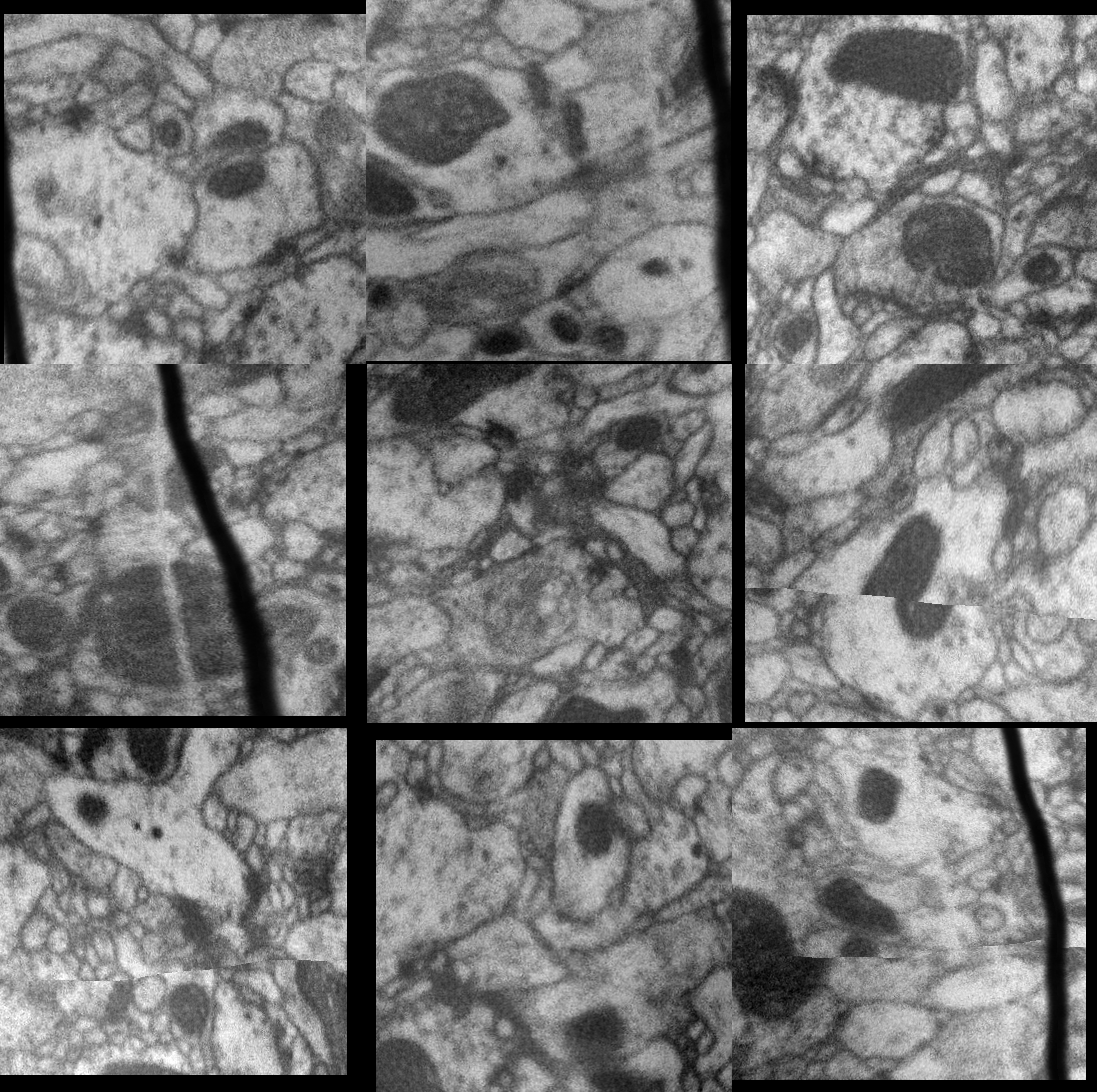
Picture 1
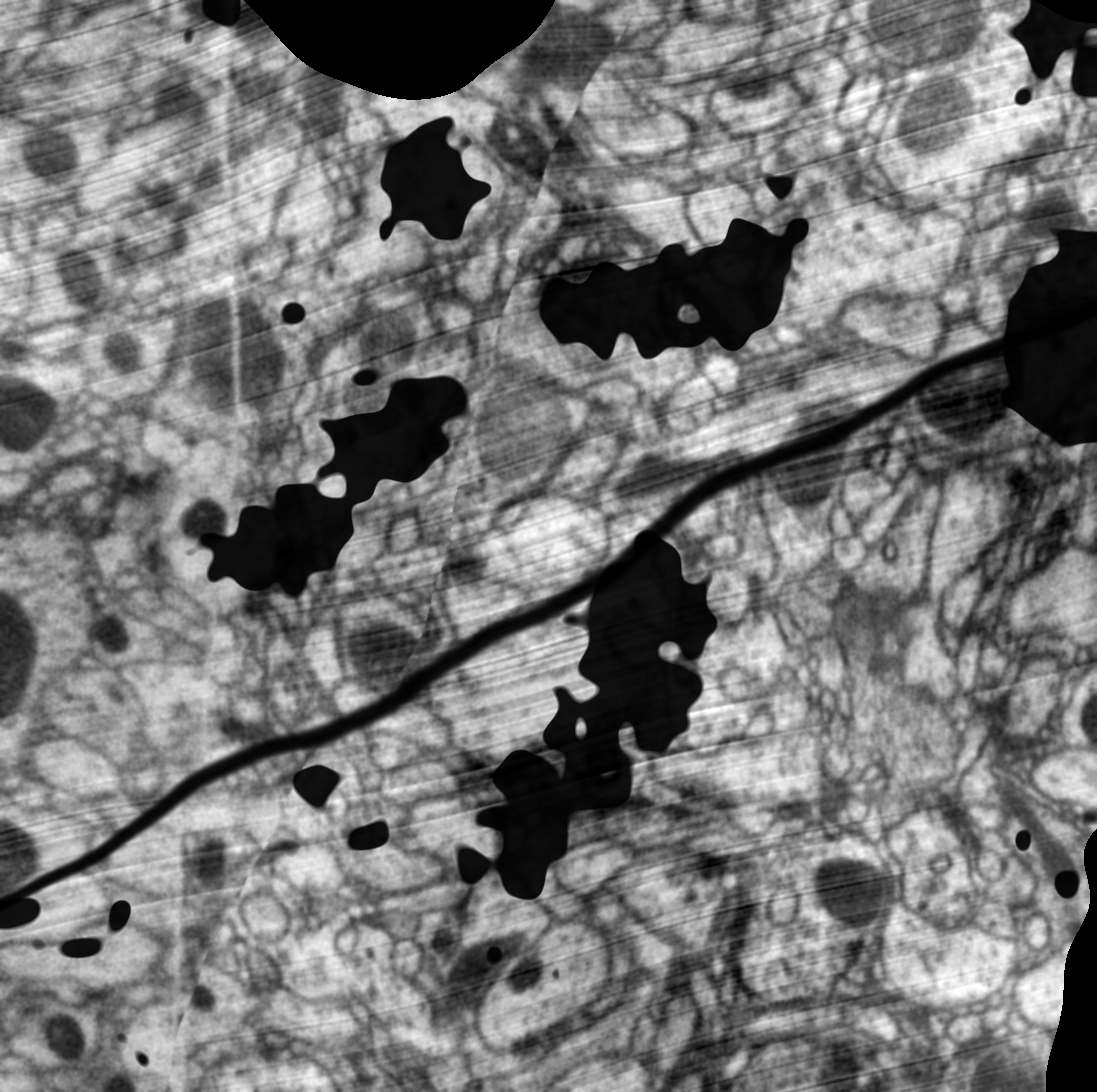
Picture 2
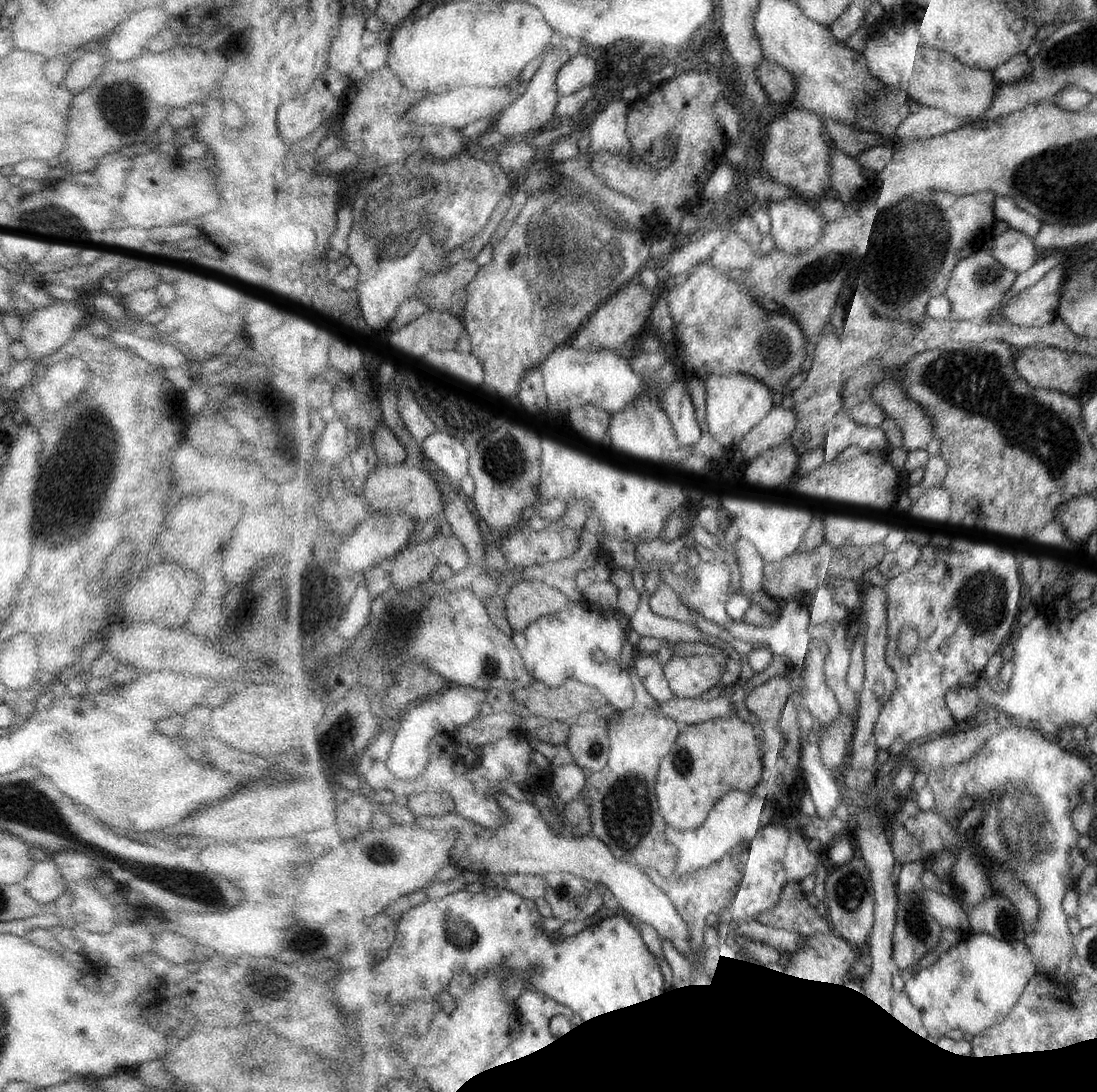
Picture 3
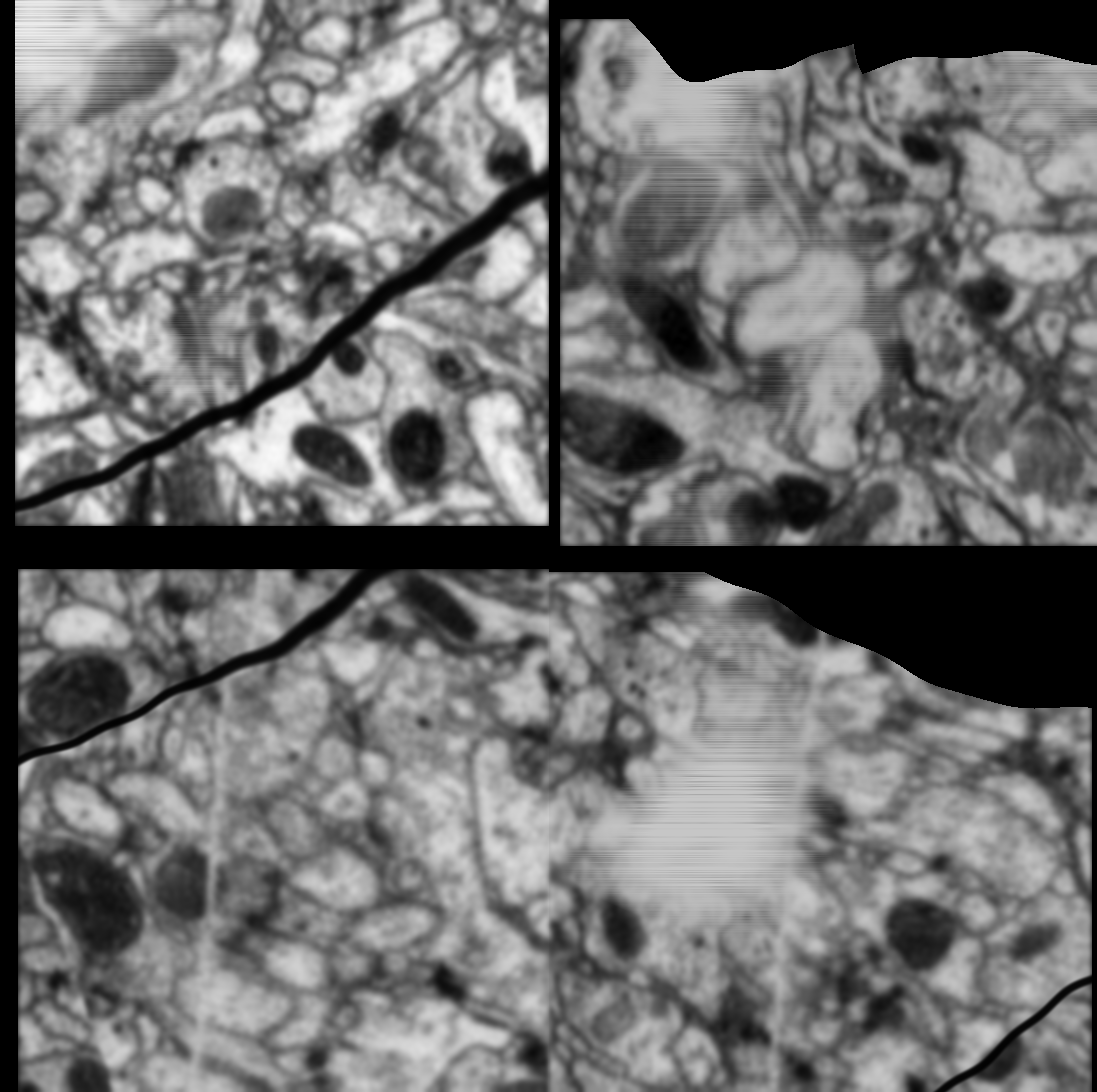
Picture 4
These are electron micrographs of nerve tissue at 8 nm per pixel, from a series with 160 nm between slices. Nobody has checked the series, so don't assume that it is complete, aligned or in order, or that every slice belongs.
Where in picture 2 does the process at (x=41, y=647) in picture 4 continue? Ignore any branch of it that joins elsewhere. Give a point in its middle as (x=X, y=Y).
(x=475, y=604)

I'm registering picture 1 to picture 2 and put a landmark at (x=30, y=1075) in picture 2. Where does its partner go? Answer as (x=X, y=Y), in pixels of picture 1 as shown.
(x=513, y=345)

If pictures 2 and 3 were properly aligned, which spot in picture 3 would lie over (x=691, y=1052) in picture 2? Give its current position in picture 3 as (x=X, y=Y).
(x=841, y=800)

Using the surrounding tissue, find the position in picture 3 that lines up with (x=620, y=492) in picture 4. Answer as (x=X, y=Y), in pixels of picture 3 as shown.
(x=1045, y=233)

